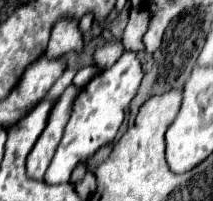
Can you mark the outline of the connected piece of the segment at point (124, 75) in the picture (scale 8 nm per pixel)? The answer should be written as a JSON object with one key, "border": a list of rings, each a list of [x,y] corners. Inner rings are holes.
{"border":[[[125,53],[113,67],[101,71],[101,75],[95,75],[85,87],[81,87],[81,91],[73,103],[71,117],[65,125],[63,139],[45,173],[45,183],[49,183],[49,185],[69,183],[73,169],[81,161],[89,161],[101,147],[109,145],[115,139],[117,129],[125,119],[125,107],[129,107],[131,99],[135,97],[141,77],[143,77],[141,63],[139,63],[137,55]]]}

